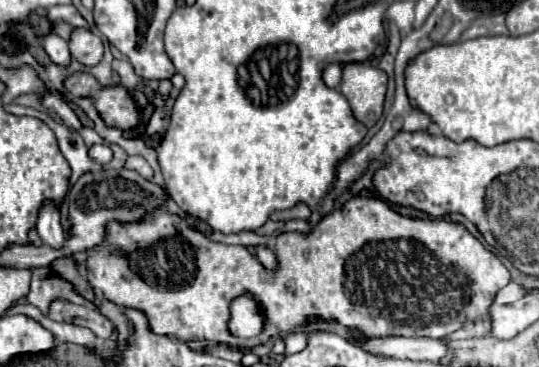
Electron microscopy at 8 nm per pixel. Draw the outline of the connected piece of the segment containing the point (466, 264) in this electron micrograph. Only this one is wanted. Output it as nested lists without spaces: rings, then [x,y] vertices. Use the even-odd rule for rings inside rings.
[[[351,197],[349,201],[343,203],[341,209],[325,215],[307,235],[301,233],[283,233],[275,239],[275,255],[279,259],[279,267],[275,271],[267,271],[257,259],[255,255],[251,255],[245,247],[239,245],[223,245],[223,243],[213,243],[209,241],[203,233],[193,231],[181,217],[177,215],[169,215],[165,209],[163,211],[155,211],[155,215],[147,215],[147,219],[139,221],[139,223],[111,223],[111,227],[107,227],[107,245],[103,251],[99,253],[89,253],[87,257],[87,269],[89,269],[89,283],[95,291],[103,293],[105,299],[121,305],[121,307],[135,307],[141,309],[149,323],[151,329],[159,335],[171,335],[177,337],[181,341],[219,341],[219,343],[227,343],[227,345],[235,345],[235,347],[255,347],[259,343],[265,343],[269,337],[279,335],[279,333],[287,333],[299,325],[305,325],[311,317],[321,317],[325,321],[337,321],[341,325],[347,325],[349,329],[357,329],[363,335],[405,335],[405,337],[447,337],[457,329],[463,329],[465,325],[481,319],[487,315],[495,295],[499,289],[503,289],[505,285],[509,285],[511,281],[511,273],[509,269],[489,251],[483,247],[483,243],[479,239],[475,239],[465,227],[463,223],[455,223],[455,221],[447,221],[447,219],[413,219],[413,217],[405,217],[397,211],[393,211],[383,199],[379,197]],[[241,295],[251,295],[255,297],[255,301],[259,303],[259,309],[265,317],[263,323],[263,331],[251,339],[239,339],[229,331],[229,317],[231,317],[231,301],[241,297]]]

